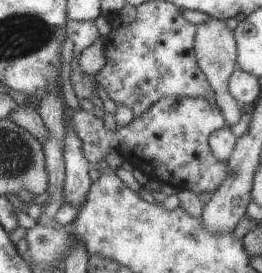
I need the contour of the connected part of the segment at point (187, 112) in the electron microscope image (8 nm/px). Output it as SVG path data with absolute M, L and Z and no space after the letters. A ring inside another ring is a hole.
M164 96L150 108L144 109L114 131L106 127L101 118L84 108L69 109L69 123L83 141L83 152L88 161L99 163L115 149L126 166L137 168L148 180L157 180L177 190L213 194L226 175L226 163L217 160L210 152L208 136L215 129L226 126L221 111L212 98Z

